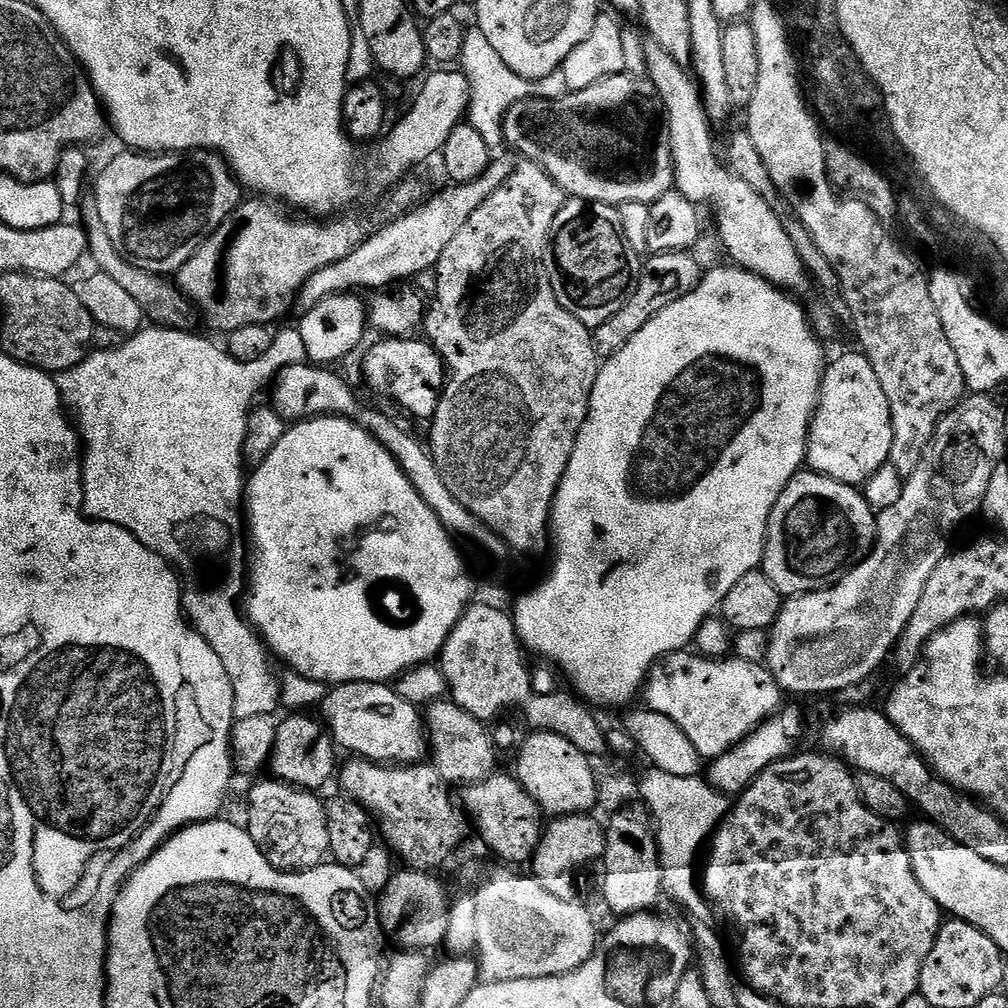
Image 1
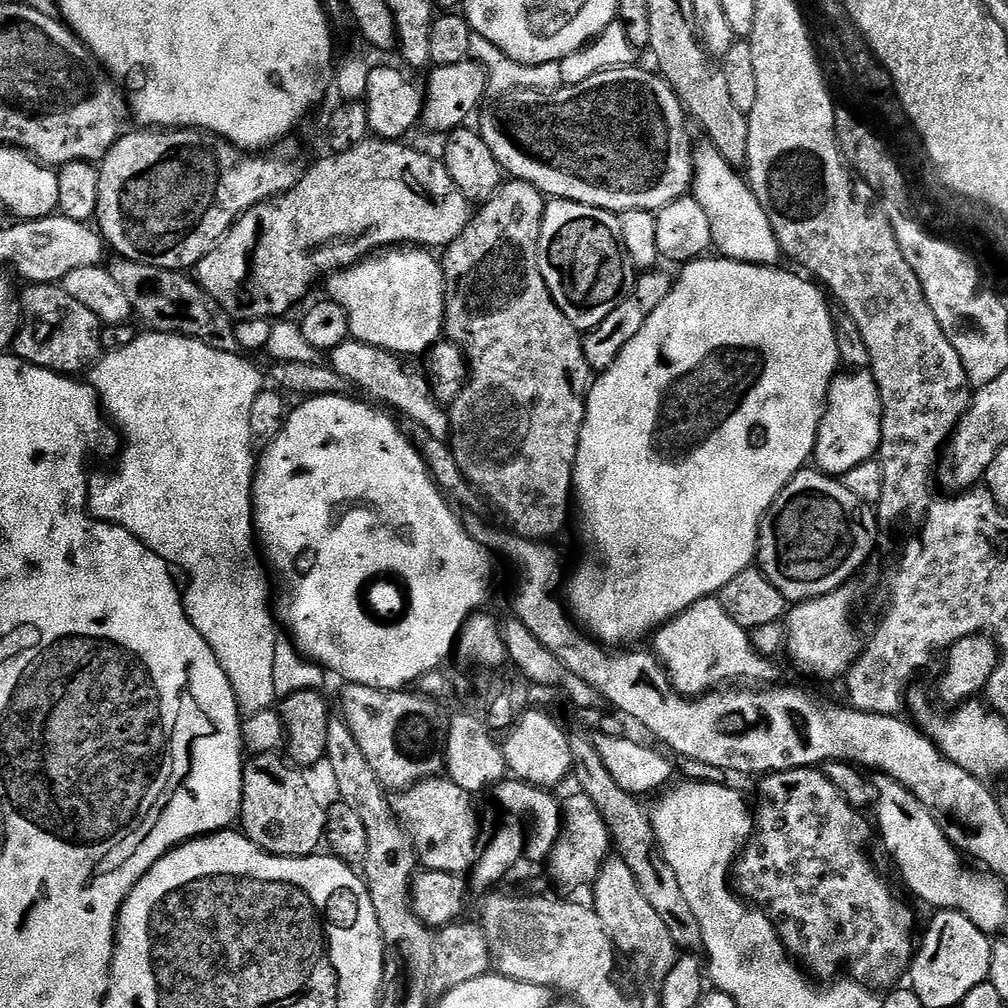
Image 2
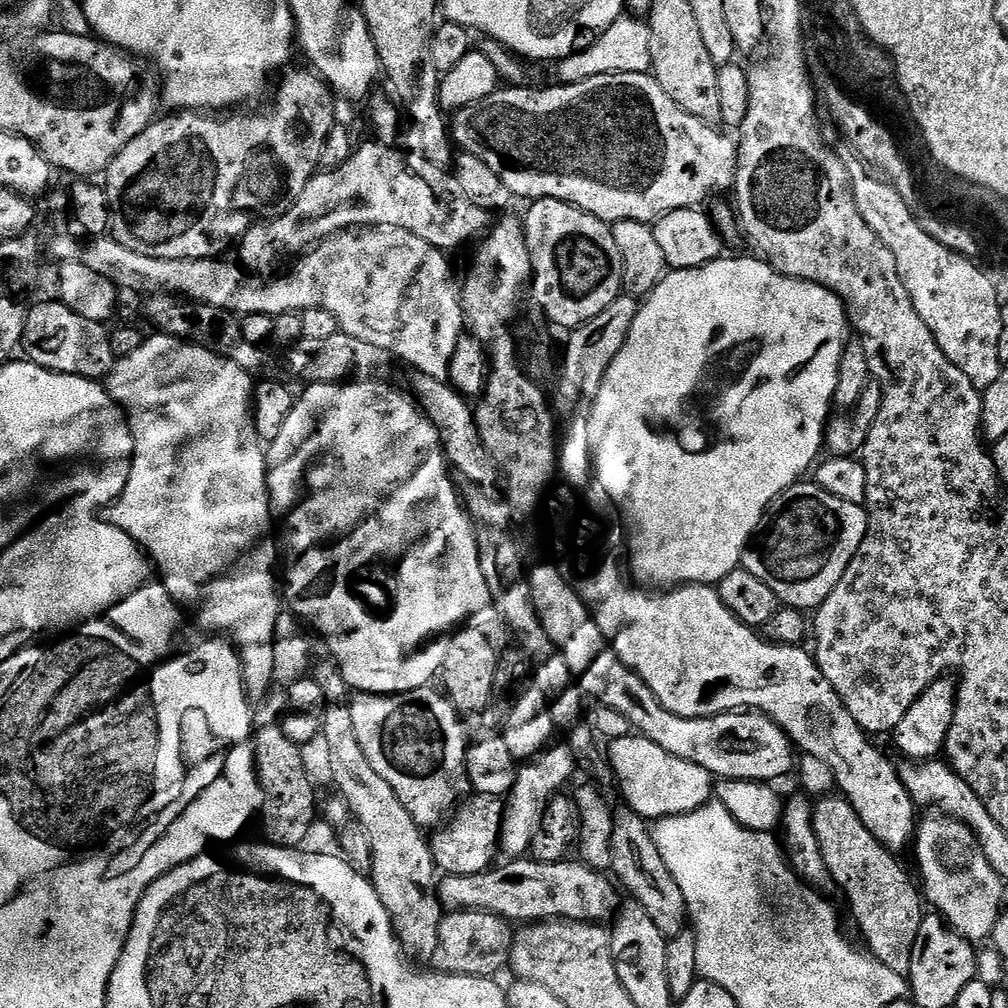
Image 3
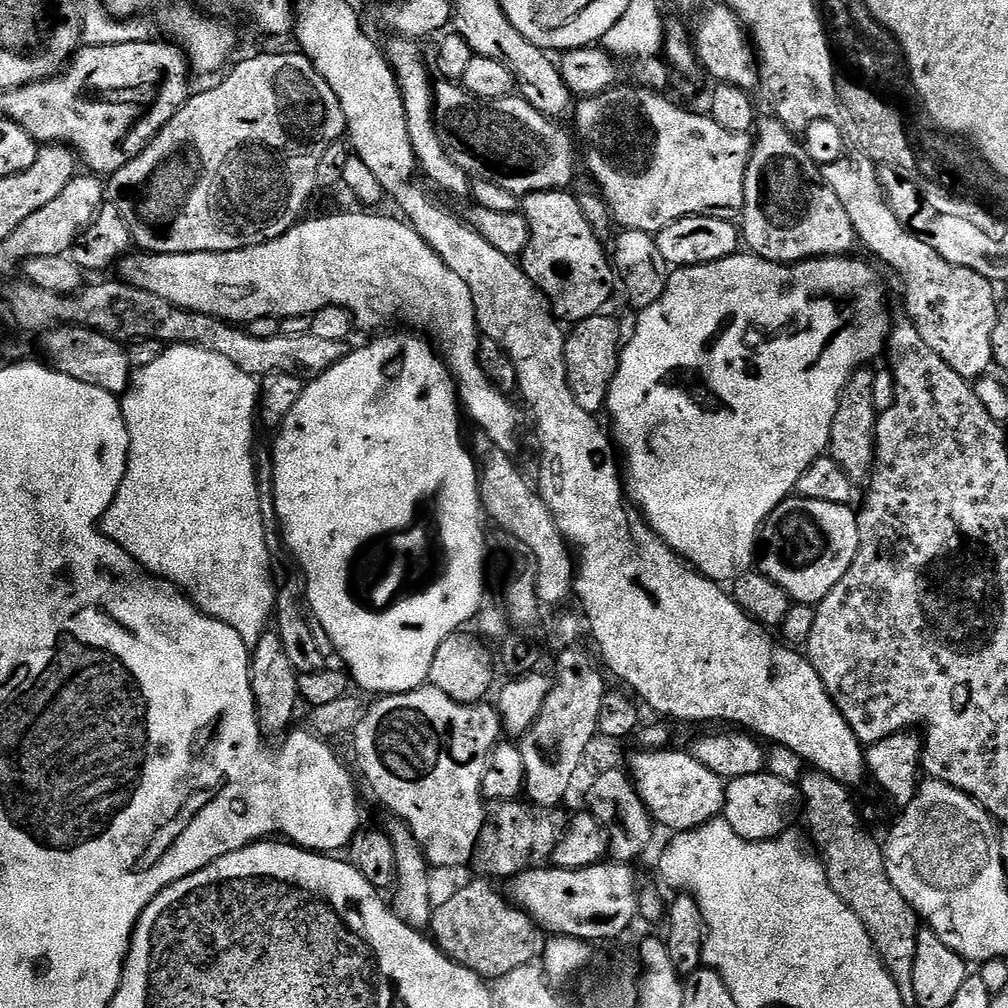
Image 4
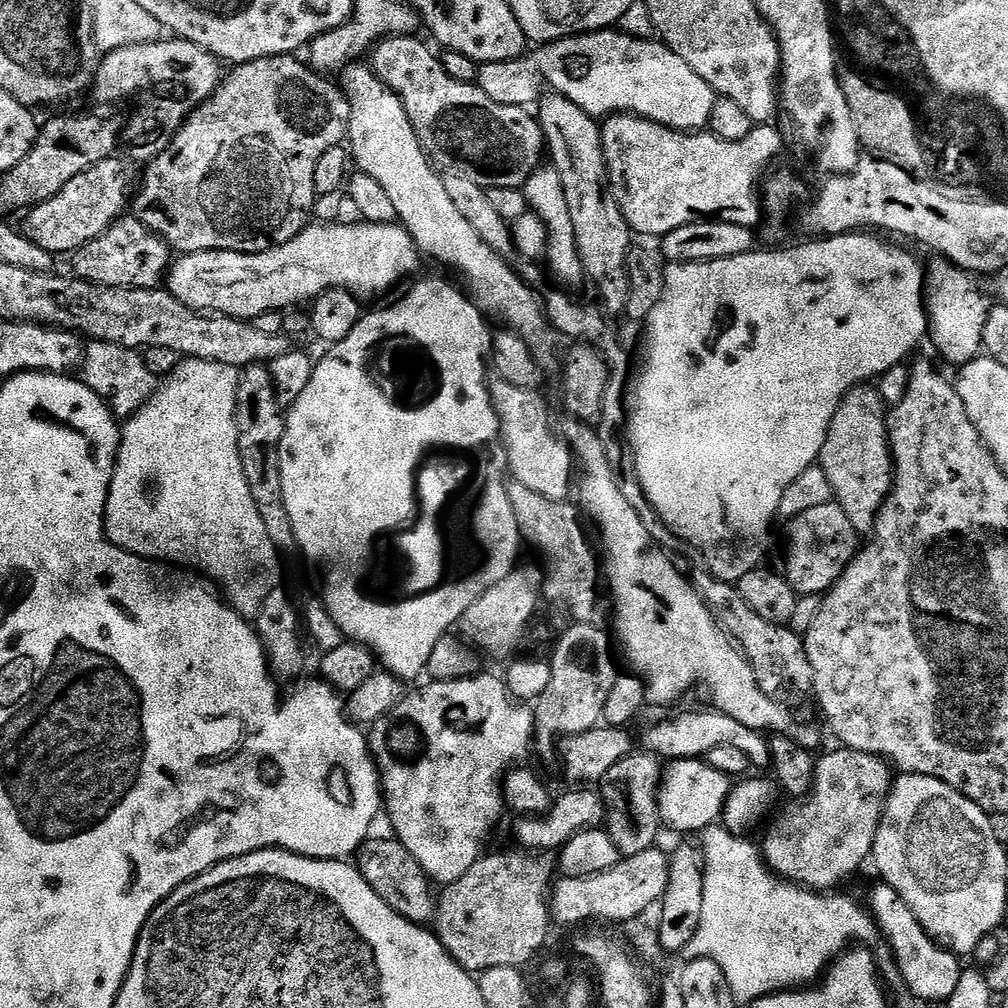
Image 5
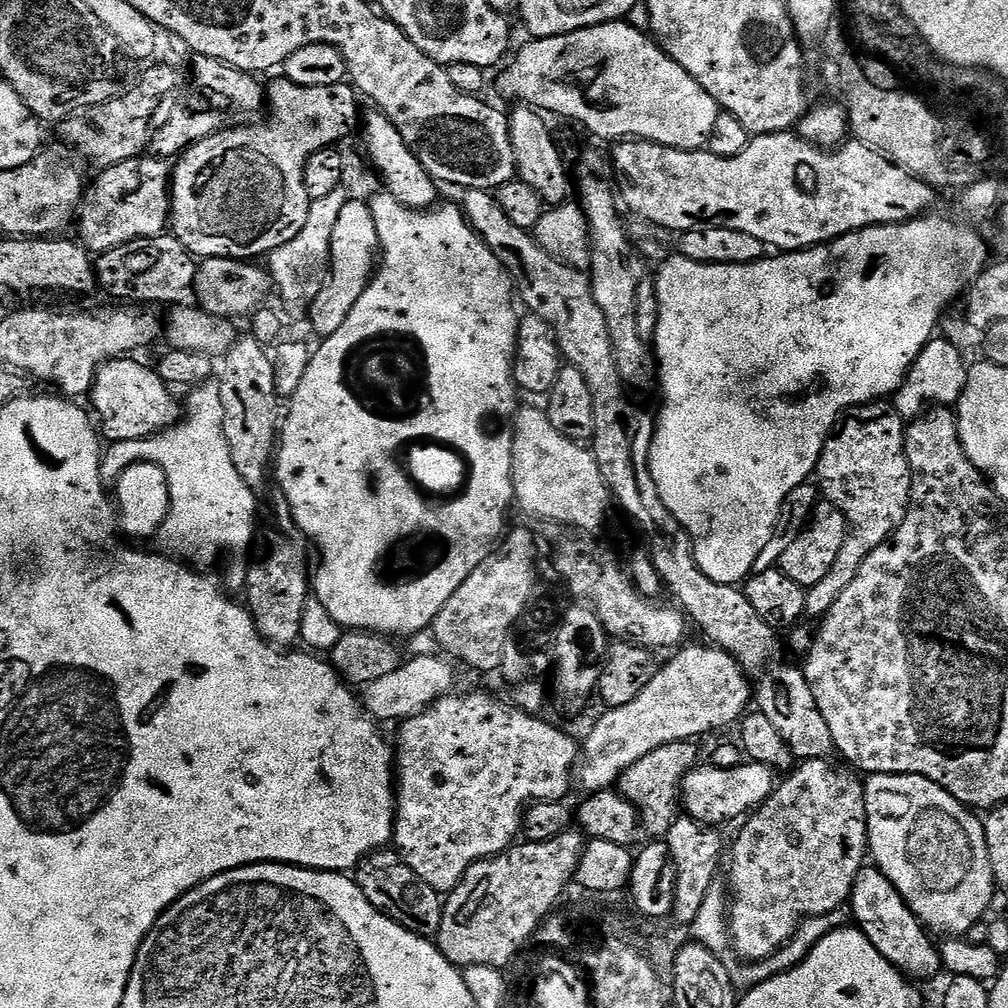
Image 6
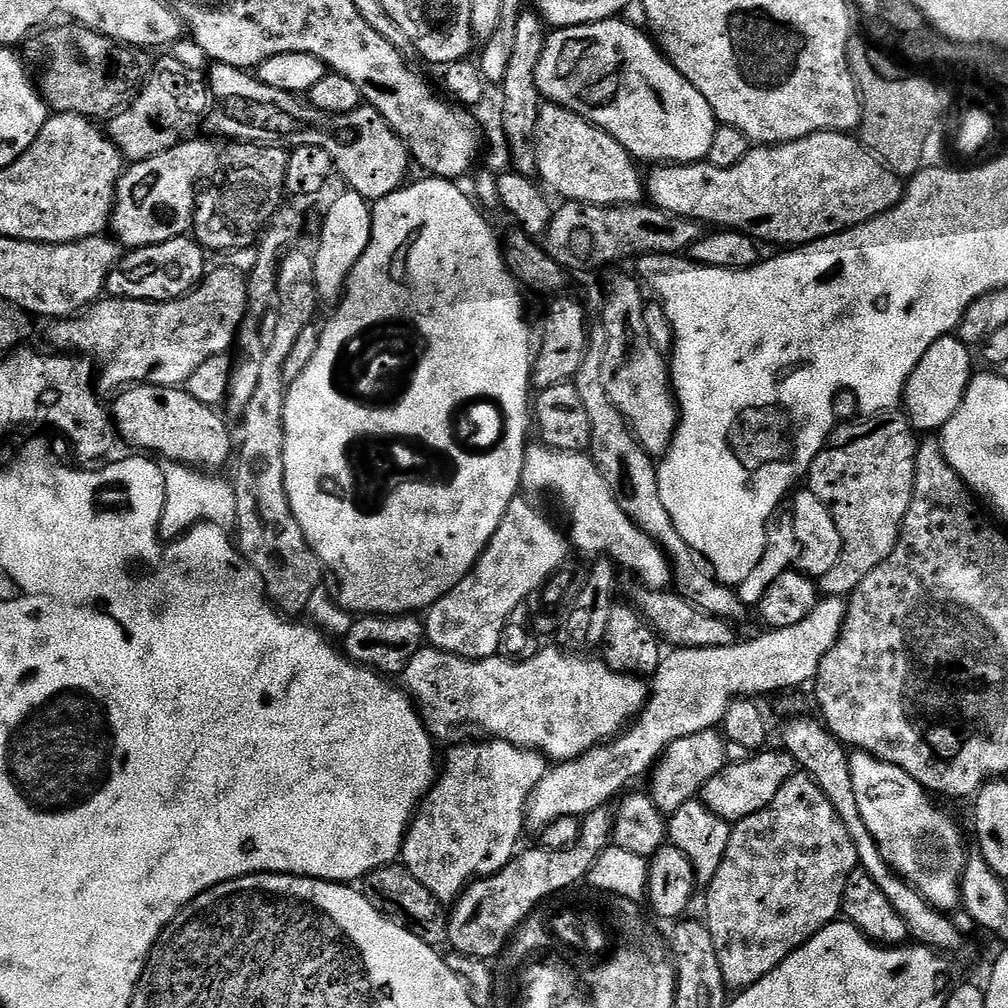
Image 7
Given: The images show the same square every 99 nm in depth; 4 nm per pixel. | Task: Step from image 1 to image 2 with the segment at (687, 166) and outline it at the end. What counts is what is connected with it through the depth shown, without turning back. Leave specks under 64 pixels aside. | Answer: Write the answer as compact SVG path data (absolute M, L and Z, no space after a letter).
M708 142L702 143L694 152L694 179L691 195L710 218L710 234L717 252L723 259L737 260L743 264L763 264L776 266L781 263L782 253L766 214L759 206L757 198L748 187L745 177L737 169L726 163Z

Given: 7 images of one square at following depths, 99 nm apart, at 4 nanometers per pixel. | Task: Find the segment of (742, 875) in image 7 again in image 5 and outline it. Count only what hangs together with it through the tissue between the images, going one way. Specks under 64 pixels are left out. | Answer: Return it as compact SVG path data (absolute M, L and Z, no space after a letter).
M836 746L833 752L815 761L811 791L803 798L793 799L784 809L775 813L772 825L764 836L762 855L764 863L782 880L791 880L814 892L836 890L860 867L869 863L876 831L884 813L884 801L892 790L894 772L881 757L859 752L853 748Z

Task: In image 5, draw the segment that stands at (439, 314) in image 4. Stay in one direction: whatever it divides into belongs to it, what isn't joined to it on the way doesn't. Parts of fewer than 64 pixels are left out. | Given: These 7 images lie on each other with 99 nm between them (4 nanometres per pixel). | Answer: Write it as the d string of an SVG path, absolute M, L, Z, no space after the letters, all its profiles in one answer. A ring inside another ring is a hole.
M359 222L360 224L316 224L304 228L299 232L293 240L286 242L282 246L274 246L265 252L189 252L181 255L169 267L166 273L166 288L174 294L174 298L178 298L178 302L185 304L187 308L194 308L197 312L209 312L217 316L232 316L236 320L252 320L258 318L259 315L266 314L268 311L279 312L281 310L291 309L293 306L300 306L303 300L307 302L315 301L317 296L321 296L323 292L330 292L334 288L342 288L345 292L349 292L361 302L372 300L375 296L380 296L383 292L388 292L395 286L399 280L407 281L412 271L419 266L422 261L422 253L417 248L416 243L404 227L399 223L389 222L387 224L370 224L367 222ZM499 378L488 381L488 392L500 419L500 438L508 455L508 471L515 483L534 490L551 500L567 501L568 491L574 488L572 451L564 443L561 433L552 425L552 412L537 390L522 390Z

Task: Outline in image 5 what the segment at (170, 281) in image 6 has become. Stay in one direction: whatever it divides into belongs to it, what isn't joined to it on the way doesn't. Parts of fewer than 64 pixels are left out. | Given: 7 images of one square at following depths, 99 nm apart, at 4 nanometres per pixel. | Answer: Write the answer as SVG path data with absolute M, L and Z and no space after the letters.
M125 214L101 236L71 253L70 260L71 275L77 280L111 288L158 288L165 283L174 256L161 236L149 230L135 215Z

